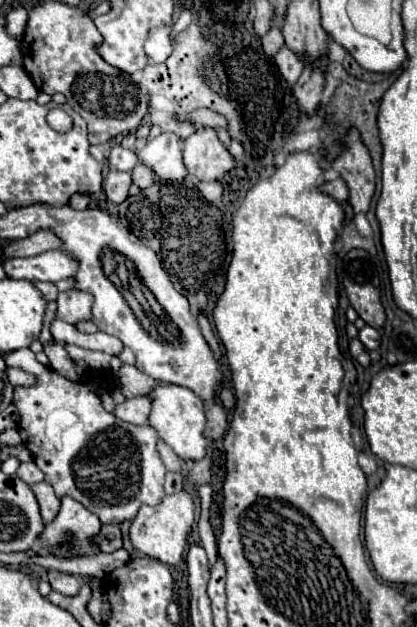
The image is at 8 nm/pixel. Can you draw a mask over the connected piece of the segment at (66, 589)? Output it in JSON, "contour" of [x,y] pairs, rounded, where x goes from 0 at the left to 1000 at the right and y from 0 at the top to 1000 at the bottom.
{"contour":[[[125,909],[125,912],[115,912],[115,922],[120,922],[120,931],[125,931],[125,941],[134,941],[153,951],[182,951],[187,941],[192,941],[192,925],[182,919]]]}

